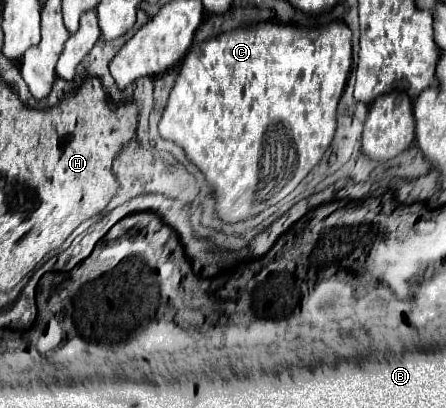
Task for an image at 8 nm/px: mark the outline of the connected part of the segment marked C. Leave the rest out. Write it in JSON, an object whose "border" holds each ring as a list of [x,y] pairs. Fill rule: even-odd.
{"border":[[[266,21],[252,24],[252,26],[242,26],[242,28],[236,28],[232,32],[218,34],[218,36],[208,38],[206,42],[202,42],[198,46],[192,46],[190,52],[186,54],[186,58],[182,60],[174,88],[170,92],[170,98],[168,98],[168,106],[166,106],[162,120],[160,120],[160,136],[182,146],[186,156],[204,172],[208,184],[214,188],[216,212],[218,212],[220,220],[232,224],[232,222],[252,218],[252,216],[260,214],[262,210],[270,208],[272,204],[280,202],[282,198],[286,198],[324,156],[324,152],[326,152],[326,148],[332,142],[334,132],[336,132],[336,108],[338,108],[340,96],[344,92],[350,66],[352,66],[352,32],[344,22],[330,22],[310,29],[288,23]]]}

